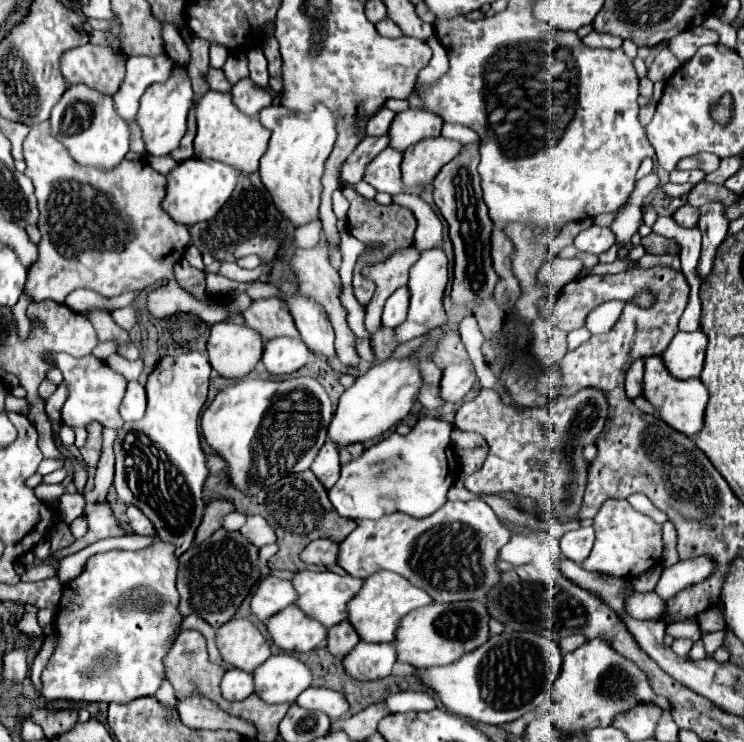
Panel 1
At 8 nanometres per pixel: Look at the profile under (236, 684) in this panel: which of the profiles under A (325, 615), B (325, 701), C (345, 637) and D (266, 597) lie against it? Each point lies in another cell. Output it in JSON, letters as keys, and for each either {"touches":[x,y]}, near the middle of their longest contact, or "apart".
{"A":"apart","B":"apart","C":"apart","D":"apart"}

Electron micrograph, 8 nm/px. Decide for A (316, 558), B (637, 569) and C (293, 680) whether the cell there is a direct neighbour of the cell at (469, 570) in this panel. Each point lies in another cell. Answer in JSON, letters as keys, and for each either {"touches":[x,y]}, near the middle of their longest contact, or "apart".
{"A":{"touches":[338,553]},"B":"apart","C":"apart"}

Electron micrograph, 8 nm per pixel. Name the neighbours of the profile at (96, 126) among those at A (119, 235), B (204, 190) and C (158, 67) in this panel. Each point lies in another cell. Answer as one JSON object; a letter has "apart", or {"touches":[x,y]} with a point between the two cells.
{"A":{"touches":[75,160]},"B":"apart","C":{"touches":[116,110]}}

